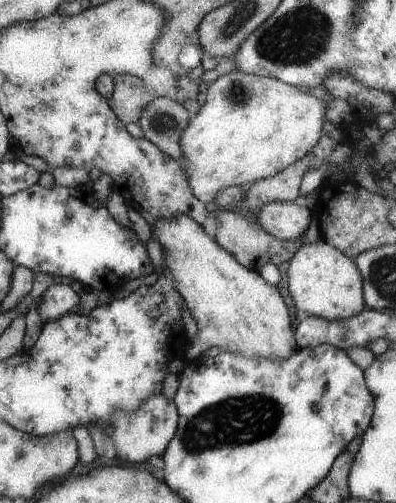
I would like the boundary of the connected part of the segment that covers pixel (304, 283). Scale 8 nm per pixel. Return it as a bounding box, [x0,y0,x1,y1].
[287,238,366,321]

